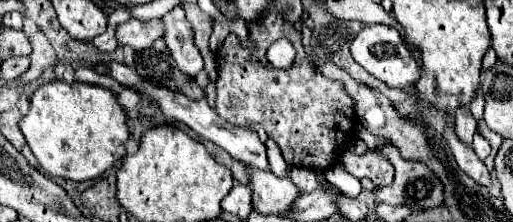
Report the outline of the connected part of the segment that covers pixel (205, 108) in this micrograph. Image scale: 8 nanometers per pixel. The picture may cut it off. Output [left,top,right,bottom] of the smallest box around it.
[109,63,267,167]

